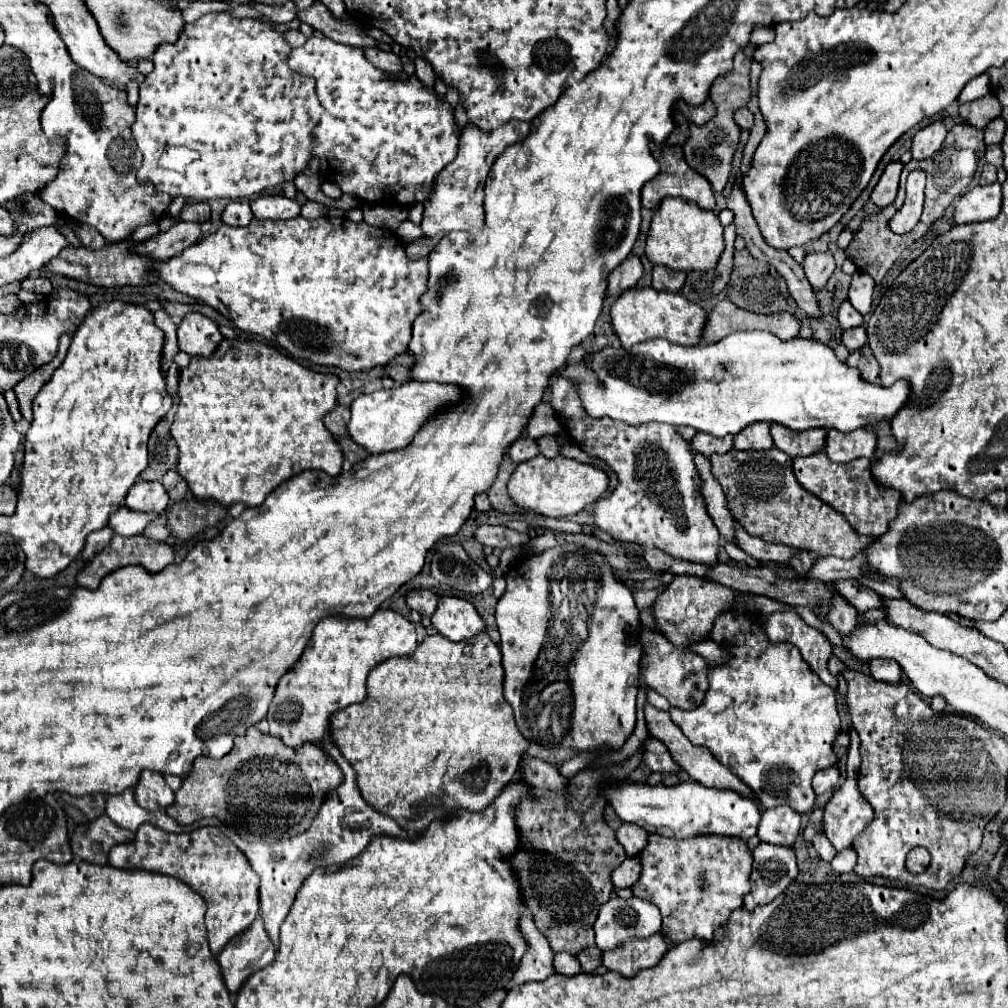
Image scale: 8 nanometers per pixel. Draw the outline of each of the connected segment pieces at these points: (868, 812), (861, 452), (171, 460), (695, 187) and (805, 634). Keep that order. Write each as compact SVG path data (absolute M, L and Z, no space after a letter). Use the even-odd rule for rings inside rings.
M847 779L824 806L822 830L836 850L852 846L856 834L872 822L872 806L860 796L857 780Z
M860 428L850 434L828 430L824 452L834 462L852 462L862 456L872 458L874 450L876 450L876 434L870 428Z
M170 412L164 420L154 428L148 442L148 468L142 472L144 480L162 480L162 476L172 470L178 462L178 446L170 436L174 412Z
M682 146L656 148L656 152L658 152L658 162L660 162L660 172L650 182L646 182L644 188L642 188L642 206L644 208L656 208L658 202L666 196L678 196L678 198L684 198L684 200L692 200L704 210L712 210L716 206L712 186L708 184L708 180L704 176L700 176L698 172L694 172L686 164L686 160L682 156Z
M780 610L766 616L766 634L772 642L790 642L794 644L804 660L812 664L812 670L828 682L832 688L838 686L838 680L828 672L828 658L832 656L830 640L816 628L810 628L794 610Z

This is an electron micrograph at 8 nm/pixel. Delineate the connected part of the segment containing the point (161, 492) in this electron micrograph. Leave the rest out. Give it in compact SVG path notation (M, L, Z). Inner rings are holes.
M138 480L128 490L124 504L136 512L164 512L168 506L168 494L160 482Z

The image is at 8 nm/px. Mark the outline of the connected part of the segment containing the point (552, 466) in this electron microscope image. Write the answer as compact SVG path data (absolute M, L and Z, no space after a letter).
M542 454L520 462L508 480L508 496L510 500L524 508L532 510L544 518L568 518L578 514L582 508L594 504L608 490L608 476L604 470L580 464L576 460L556 456L546 458Z

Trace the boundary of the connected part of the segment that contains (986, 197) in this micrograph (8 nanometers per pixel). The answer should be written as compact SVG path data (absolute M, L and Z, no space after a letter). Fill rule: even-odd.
M998 182L988 186L976 186L954 204L952 224L968 224L996 218L1002 204L1002 186Z

